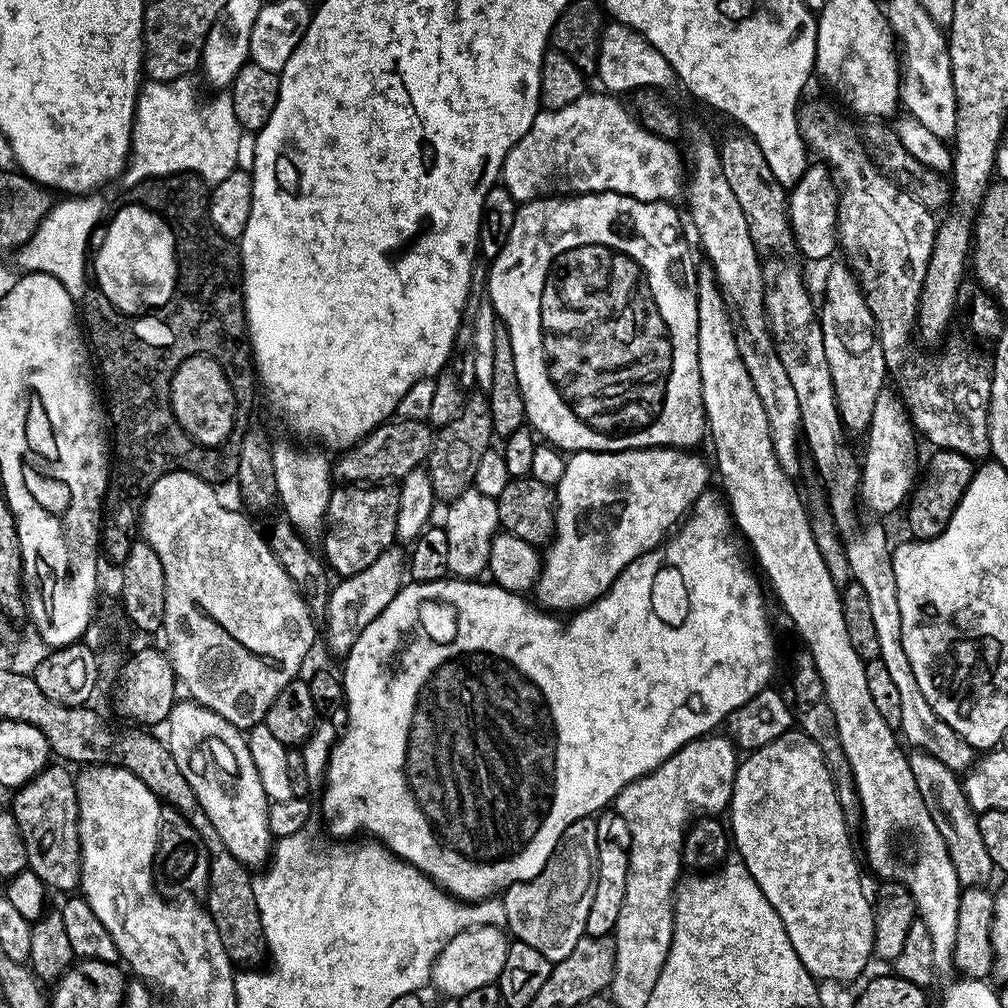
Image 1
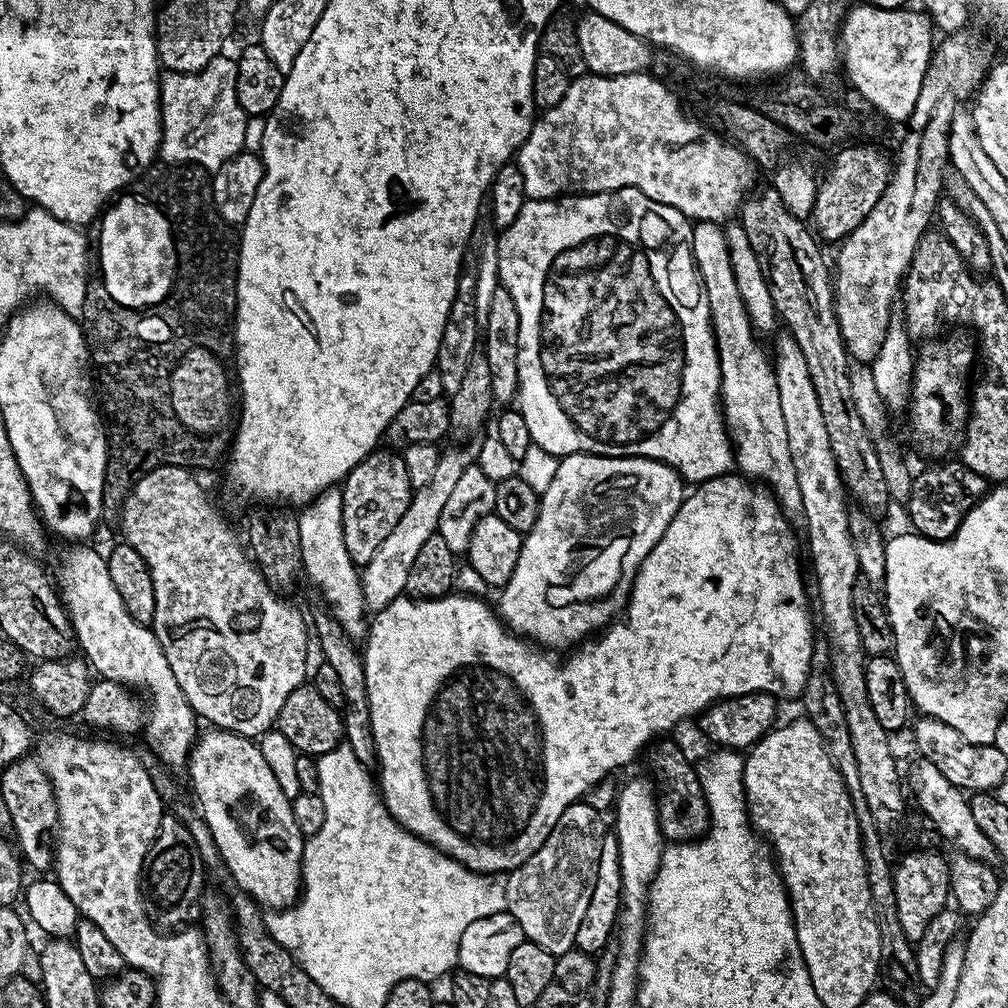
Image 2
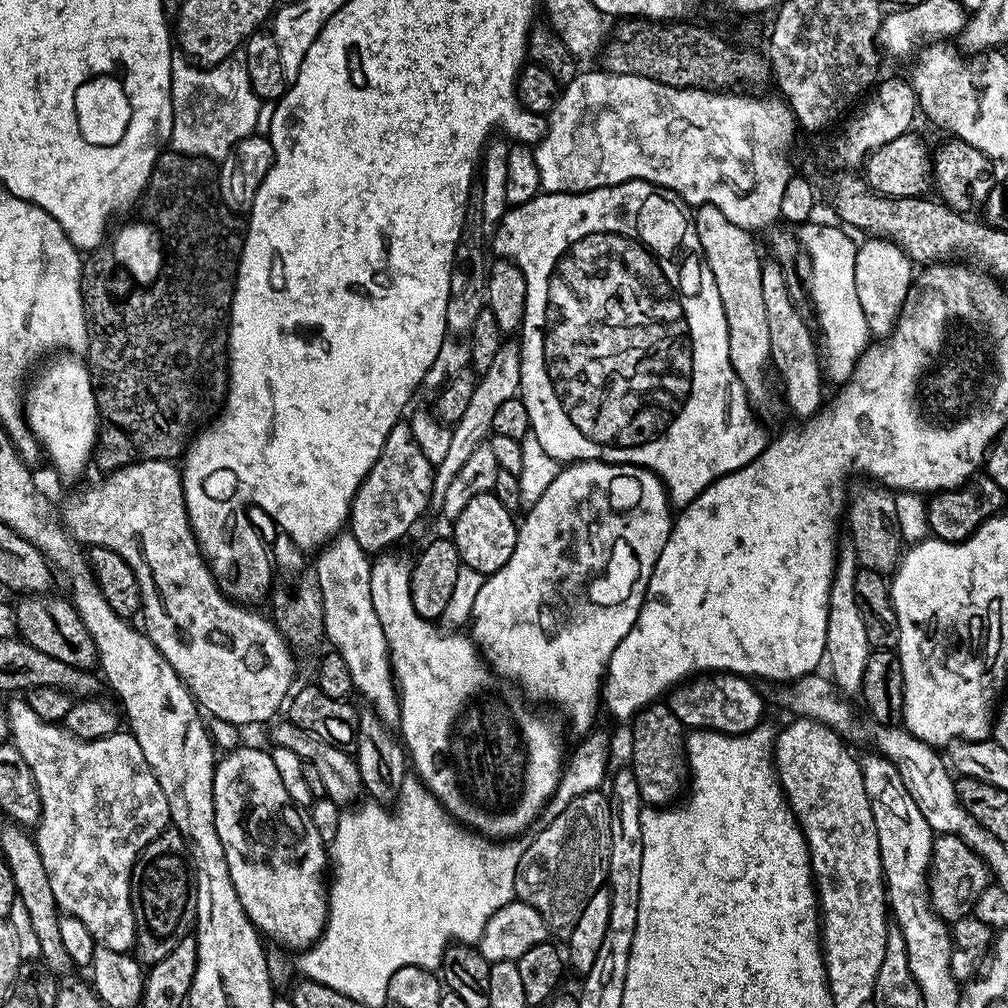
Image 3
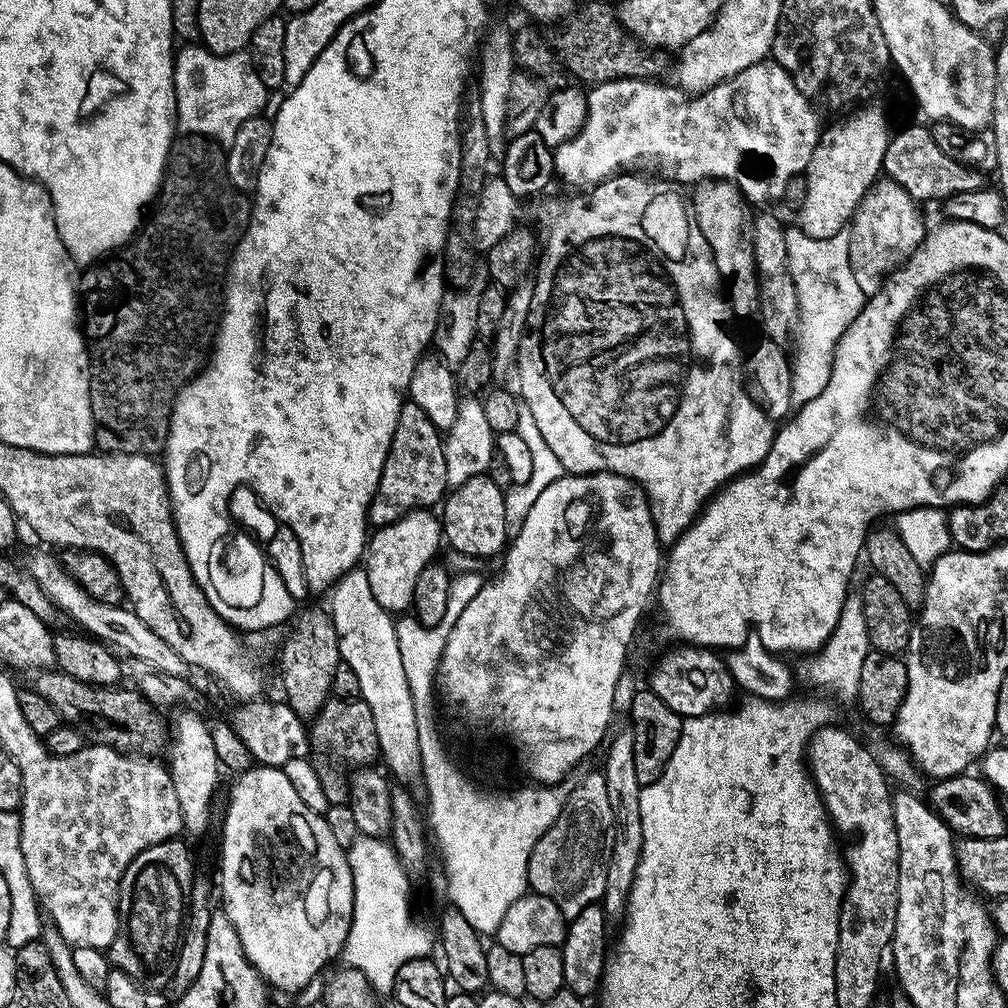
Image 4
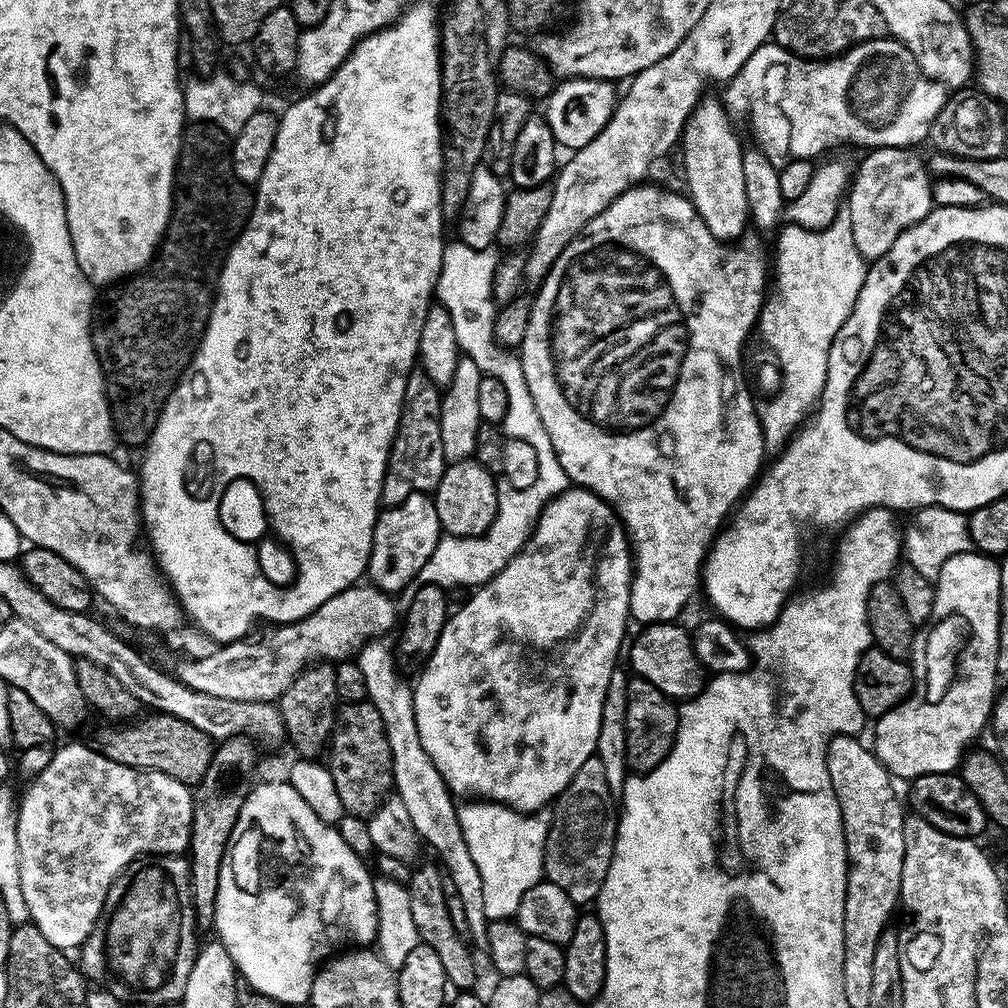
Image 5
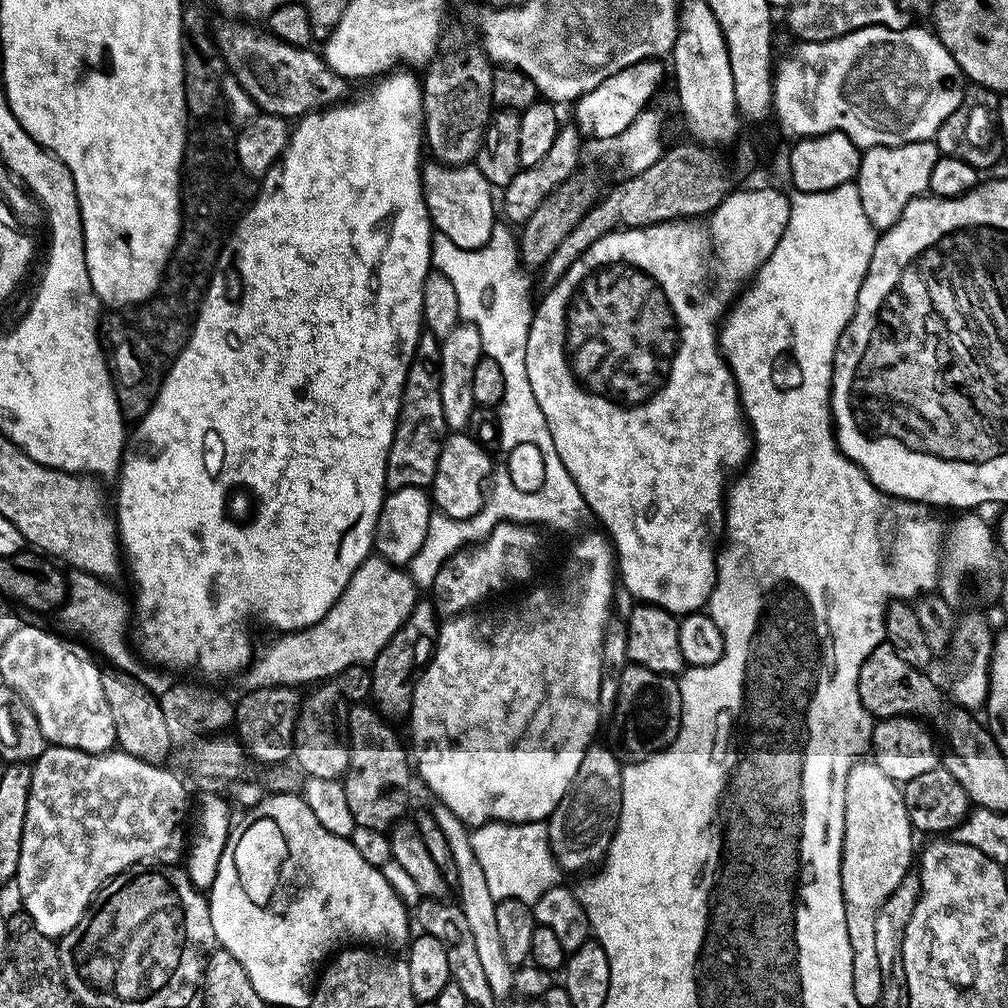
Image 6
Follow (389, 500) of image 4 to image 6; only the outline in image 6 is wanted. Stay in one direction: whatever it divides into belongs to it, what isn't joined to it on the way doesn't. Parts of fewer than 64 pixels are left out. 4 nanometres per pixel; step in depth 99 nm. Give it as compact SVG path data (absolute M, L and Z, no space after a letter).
M421 331L420 341L406 374L404 393L400 399L400 413L396 419L396 429L388 455L388 469L384 482L389 489L427 489L438 470L438 454L449 431L446 418L442 418L440 343L441 341L431 332Z

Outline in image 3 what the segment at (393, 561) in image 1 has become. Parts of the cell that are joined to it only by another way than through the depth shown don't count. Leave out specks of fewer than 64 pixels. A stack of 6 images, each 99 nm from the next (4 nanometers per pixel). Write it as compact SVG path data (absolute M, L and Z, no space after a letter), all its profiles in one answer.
M512 338L505 339L500 345L498 354L494 354L494 363L490 365L490 370L479 375L474 394L471 395L461 420L451 425L450 450L446 454L446 458L442 458L442 462L435 465L434 468L433 497L442 498L446 494L450 482L454 482L454 474L458 474L458 470L462 470L462 466L466 464L466 458L470 458L470 454L474 454L476 447L489 439L494 414L498 410L498 406L502 406L502 402L510 402L510 398L519 396L521 378L522 366L520 365L519 343Z

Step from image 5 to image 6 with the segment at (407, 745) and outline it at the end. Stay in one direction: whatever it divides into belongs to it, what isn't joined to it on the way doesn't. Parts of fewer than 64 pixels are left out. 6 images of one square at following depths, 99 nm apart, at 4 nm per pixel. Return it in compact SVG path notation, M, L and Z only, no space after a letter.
M437 803L435 807L431 809L432 817L438 822L442 834L446 834L446 842L450 842L450 850L454 854L454 866L458 866L458 882L454 885L454 892L460 895L458 903L466 914L466 922L470 926L474 943L478 949L478 959L486 973L490 990L496 996L497 1001L504 1002L504 999L508 995L511 997L514 992L512 987L514 965L508 961L506 954L502 951L502 937L498 934L498 921L494 915L497 900L494 898L494 894L490 894L486 874L472 849L469 825L461 822L446 805Z

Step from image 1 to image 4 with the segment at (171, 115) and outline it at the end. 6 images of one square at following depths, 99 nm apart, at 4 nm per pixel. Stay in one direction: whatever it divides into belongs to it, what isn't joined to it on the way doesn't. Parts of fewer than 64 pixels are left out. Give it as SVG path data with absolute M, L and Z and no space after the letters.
M194 42L182 47L173 59L177 129L183 135L209 136L227 148L233 144L239 126L265 111L268 89L245 51L220 56Z

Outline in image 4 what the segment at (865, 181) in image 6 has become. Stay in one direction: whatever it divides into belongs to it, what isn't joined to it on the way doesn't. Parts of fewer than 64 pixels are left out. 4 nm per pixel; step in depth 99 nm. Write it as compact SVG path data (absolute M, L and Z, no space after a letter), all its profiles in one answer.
M876 180L866 196L859 202L850 221L851 268L858 278L859 289L865 296L872 295L883 287L883 278L891 275L913 250L924 240L928 228L920 216L917 201L904 187L893 180Z

